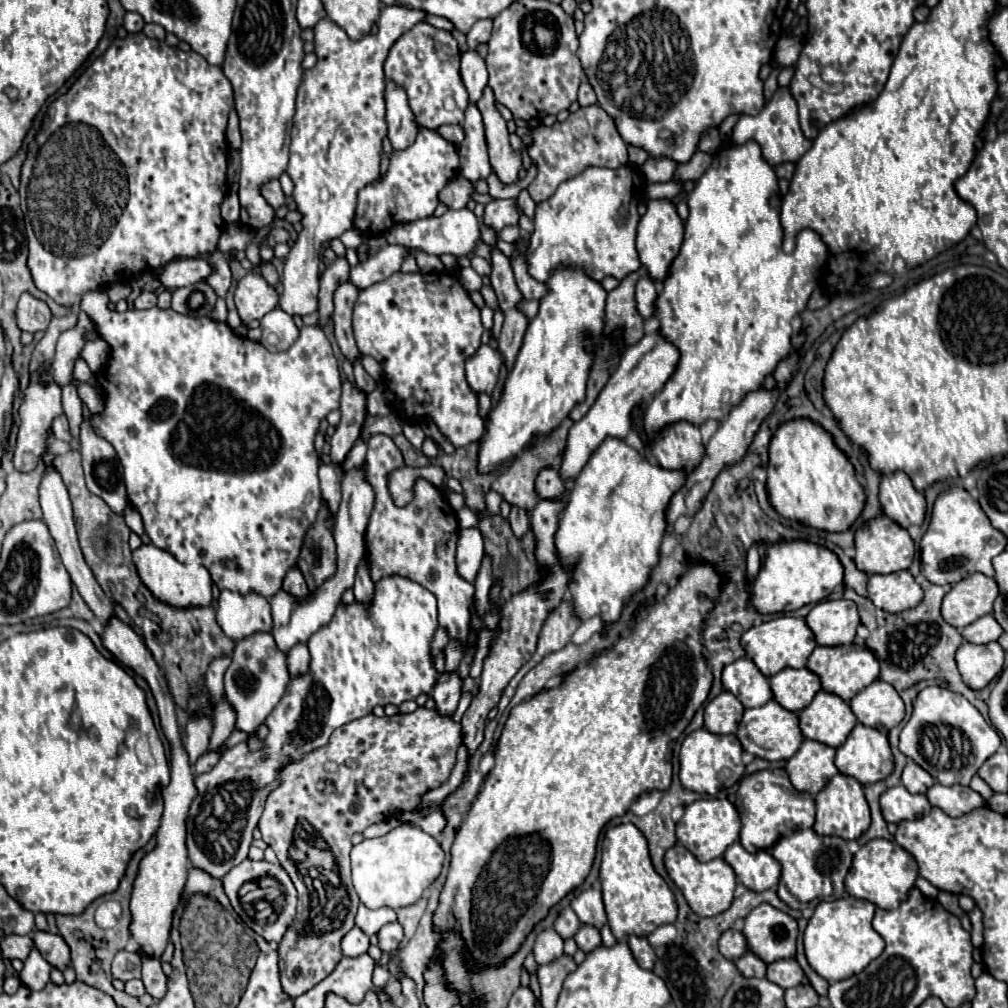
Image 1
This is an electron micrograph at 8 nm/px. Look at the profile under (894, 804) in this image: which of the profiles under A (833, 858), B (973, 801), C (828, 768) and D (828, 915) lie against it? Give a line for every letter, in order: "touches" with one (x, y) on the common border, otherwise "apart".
A: apart
B: touches (928, 800)
C: apart
D: apart

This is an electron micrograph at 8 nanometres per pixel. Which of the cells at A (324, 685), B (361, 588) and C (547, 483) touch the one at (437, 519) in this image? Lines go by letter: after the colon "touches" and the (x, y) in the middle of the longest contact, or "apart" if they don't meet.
A: touches (417, 584)
B: touches (368, 570)
C: apart

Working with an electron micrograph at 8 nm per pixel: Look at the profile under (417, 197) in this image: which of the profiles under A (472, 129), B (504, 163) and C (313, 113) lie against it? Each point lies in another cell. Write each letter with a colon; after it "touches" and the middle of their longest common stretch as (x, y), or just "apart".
A: touches (458, 158)
B: apart
C: touches (357, 199)

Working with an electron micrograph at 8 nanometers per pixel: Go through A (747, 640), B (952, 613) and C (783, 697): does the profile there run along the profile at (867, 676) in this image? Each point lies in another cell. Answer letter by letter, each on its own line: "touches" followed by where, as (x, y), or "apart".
A: touches (809, 655)
B: apart
C: touches (816, 675)

